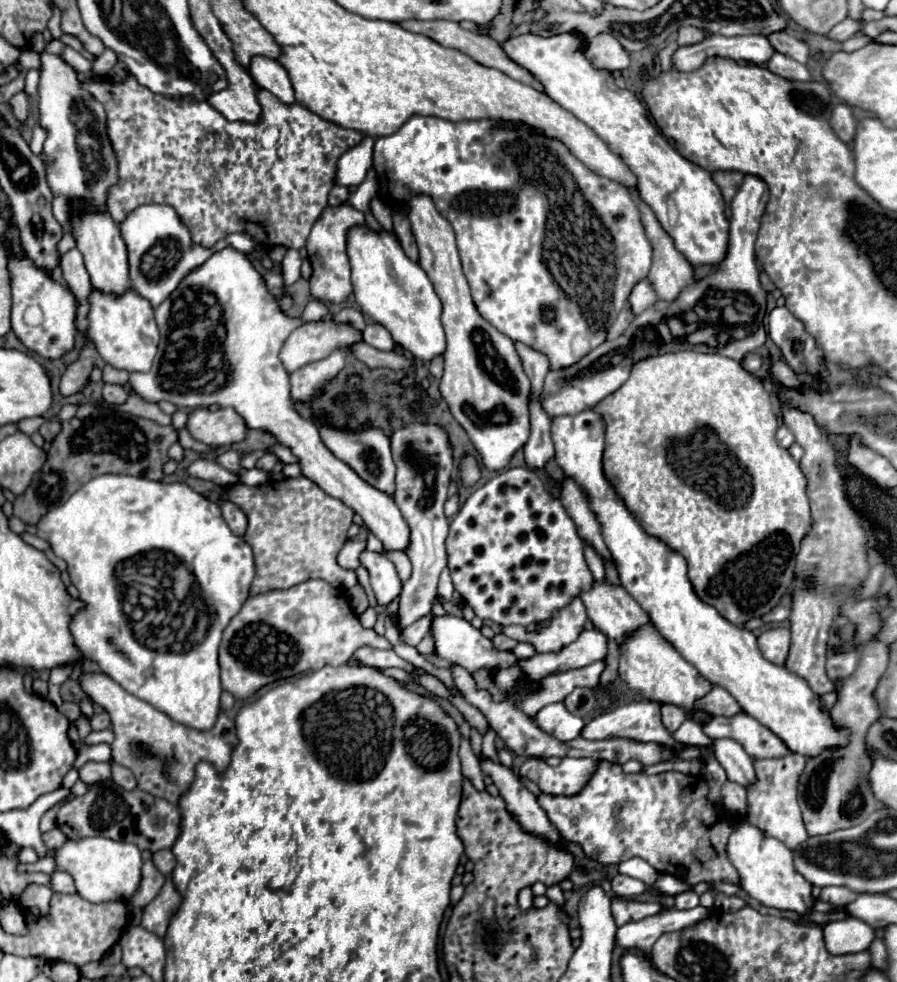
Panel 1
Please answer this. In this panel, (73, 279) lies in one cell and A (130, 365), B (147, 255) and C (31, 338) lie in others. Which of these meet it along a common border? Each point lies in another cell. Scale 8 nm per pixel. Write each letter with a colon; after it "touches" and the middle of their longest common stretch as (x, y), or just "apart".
A: touches (87, 311)
B: apart
C: touches (74, 319)

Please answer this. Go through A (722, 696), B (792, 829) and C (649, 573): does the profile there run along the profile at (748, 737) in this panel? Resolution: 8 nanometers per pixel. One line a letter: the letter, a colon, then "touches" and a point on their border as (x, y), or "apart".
A: touches (726, 716)
B: touches (771, 758)
C: touches (769, 729)

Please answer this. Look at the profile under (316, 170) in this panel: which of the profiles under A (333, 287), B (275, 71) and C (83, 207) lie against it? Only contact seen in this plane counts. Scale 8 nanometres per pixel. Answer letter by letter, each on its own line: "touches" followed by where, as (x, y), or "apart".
A: touches (313, 225)
B: touches (275, 96)
C: touches (111, 217)

